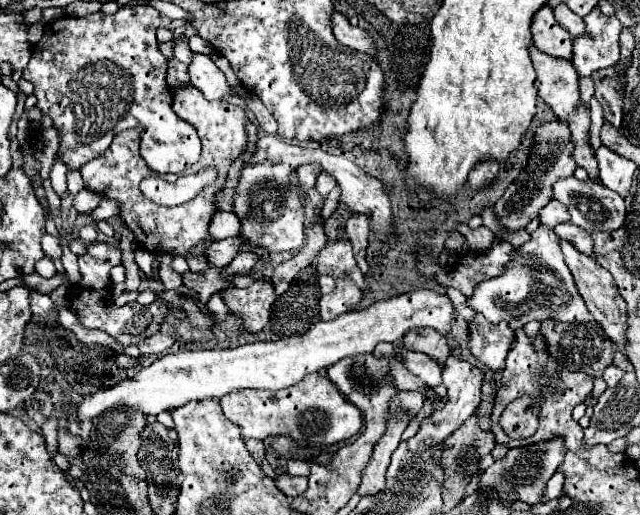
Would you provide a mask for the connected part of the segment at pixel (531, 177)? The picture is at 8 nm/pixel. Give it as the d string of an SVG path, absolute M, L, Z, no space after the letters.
M554 119L548 123L542 123L534 129L534 145L528 153L528 163L520 171L520 175L508 185L504 195L496 201L494 211L498 215L498 221L502 223L504 229L516 231L526 227L534 217L538 217L540 209L552 199L552 187L558 179L570 177L576 171L576 161L572 157L574 143L572 143L572 133L566 121Z

